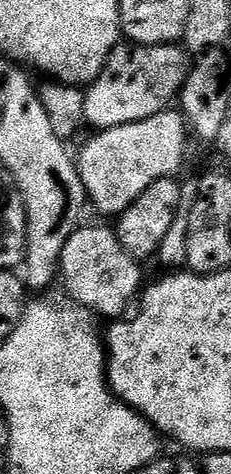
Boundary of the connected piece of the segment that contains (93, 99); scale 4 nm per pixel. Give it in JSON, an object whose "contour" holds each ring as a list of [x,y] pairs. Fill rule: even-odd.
{"contour":[[[124,43],[112,50],[108,61],[104,64],[104,70],[96,76],[95,81],[87,86],[84,94],[85,115],[84,120],[93,130],[99,131],[118,127],[126,123],[138,123],[150,119],[150,115],[158,115],[164,112],[177,100],[180,88],[184,80],[188,78],[190,58],[179,44],[170,45],[137,45]]]}

